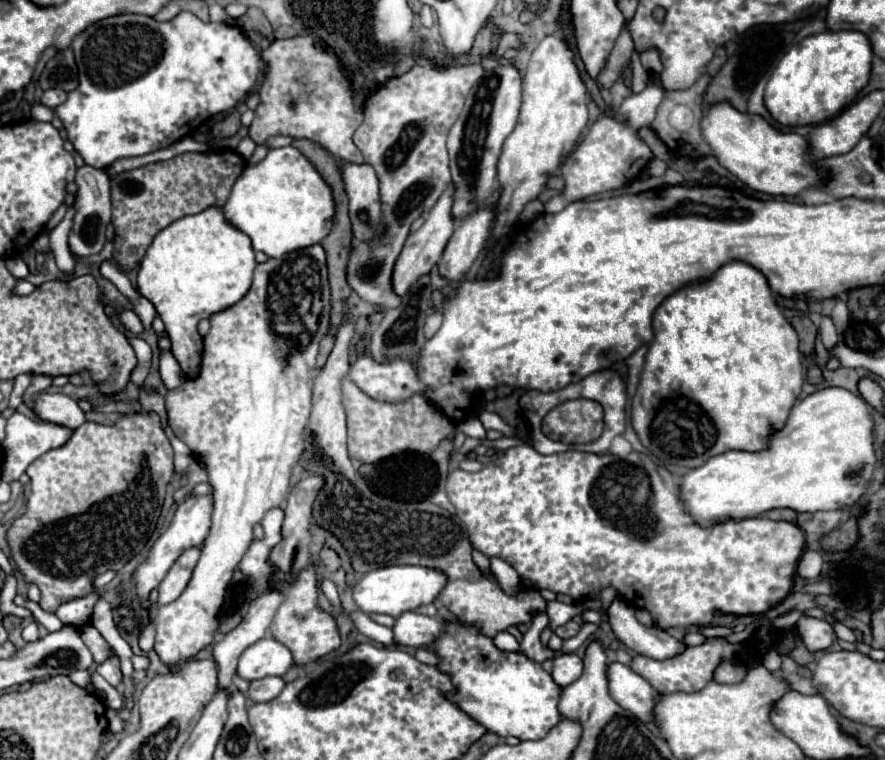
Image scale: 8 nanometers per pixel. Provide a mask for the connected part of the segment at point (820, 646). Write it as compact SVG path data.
M801 617L799 623L797 623L797 629L799 629L801 637L803 637L805 647L807 647L811 653L825 651L825 649L829 649L829 647L835 643L833 627L831 627L831 623L827 623L827 621L813 619L813 617Z

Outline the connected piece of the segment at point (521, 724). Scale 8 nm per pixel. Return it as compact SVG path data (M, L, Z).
M457 621L447 623L445 635L441 635L431 649L441 657L439 669L453 675L457 693L451 695L451 699L487 731L493 731L499 737L513 735L521 741L543 739L561 723L563 717L557 709L561 687L543 671L541 663L531 661L519 651L499 651L489 637L481 635L475 627L465 627Z

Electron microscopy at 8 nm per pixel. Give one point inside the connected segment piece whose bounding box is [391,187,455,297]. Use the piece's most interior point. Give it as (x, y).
(422, 250)

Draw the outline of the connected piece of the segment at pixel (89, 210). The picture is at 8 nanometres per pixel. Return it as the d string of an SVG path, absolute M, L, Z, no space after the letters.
M79 167L77 169L77 213L73 219L73 229L69 235L69 249L73 255L77 257L91 257L101 253L103 245L107 243L105 231L107 231L107 223L111 219L111 193L109 193L109 177L103 169L95 169L95 167Z

